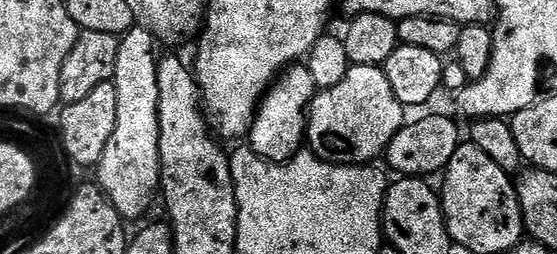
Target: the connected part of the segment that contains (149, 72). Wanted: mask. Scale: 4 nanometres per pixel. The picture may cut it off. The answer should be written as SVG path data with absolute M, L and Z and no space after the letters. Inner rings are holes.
M133 27L120 37L116 64L118 123L98 166L98 184L121 217L140 217L160 189L160 120L158 119L157 38L151 28Z

